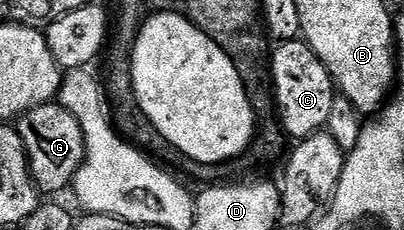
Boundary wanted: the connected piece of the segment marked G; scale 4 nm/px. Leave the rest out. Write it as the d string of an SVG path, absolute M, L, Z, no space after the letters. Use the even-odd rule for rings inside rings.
M53 100L19 115L18 129L28 153L28 167L32 169L32 179L37 187L48 196L55 195L52 194L55 190L67 191L84 162L84 133L78 120L58 101Z

